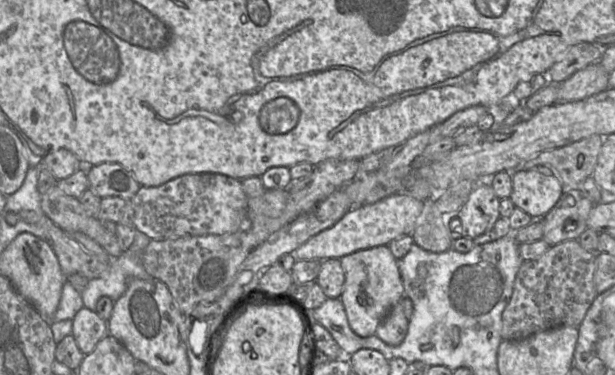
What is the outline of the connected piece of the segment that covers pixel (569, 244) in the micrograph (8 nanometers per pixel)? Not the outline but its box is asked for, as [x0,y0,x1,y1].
[501,239,598,339]

